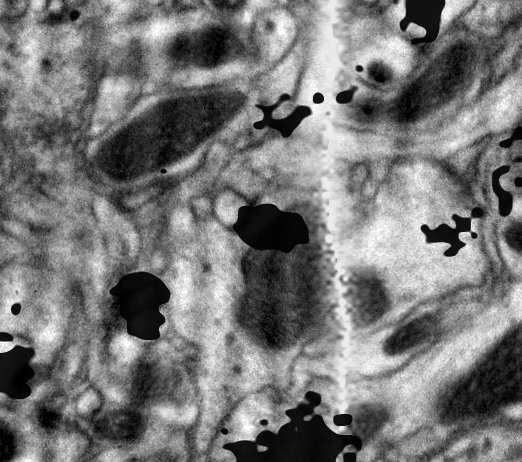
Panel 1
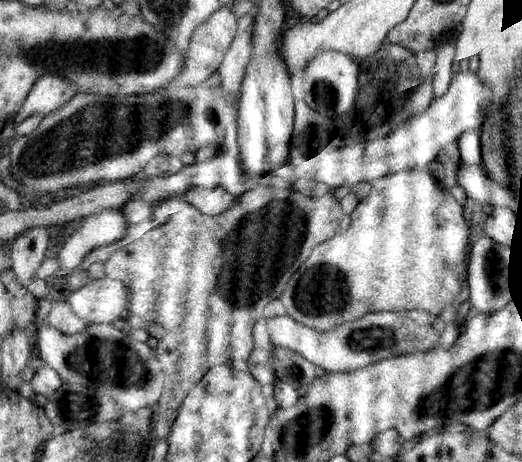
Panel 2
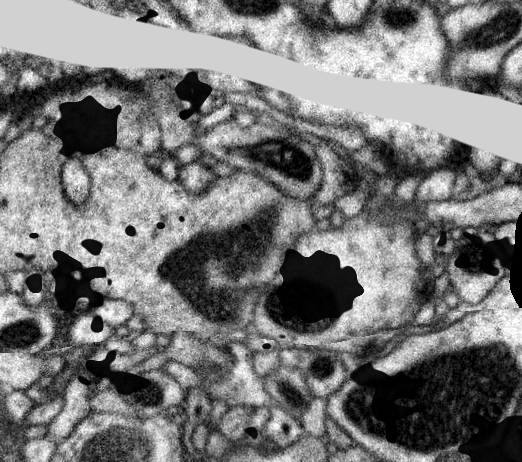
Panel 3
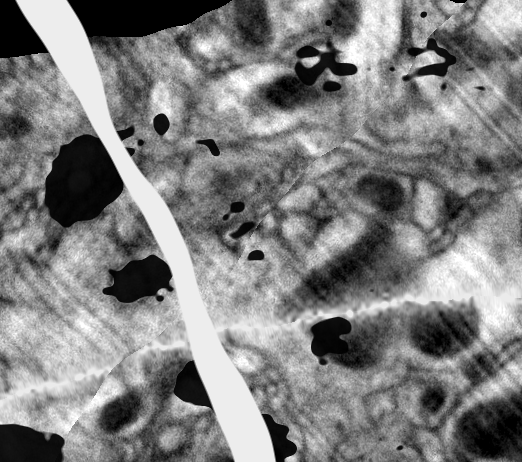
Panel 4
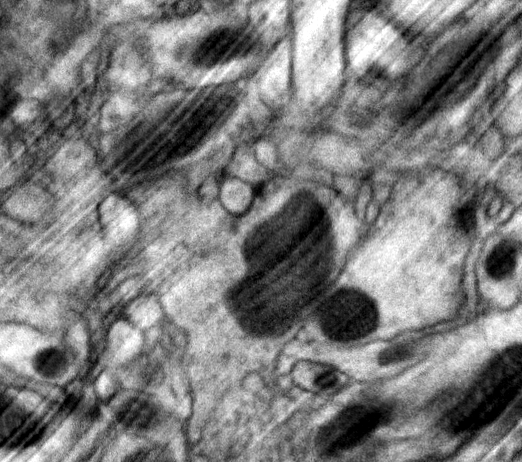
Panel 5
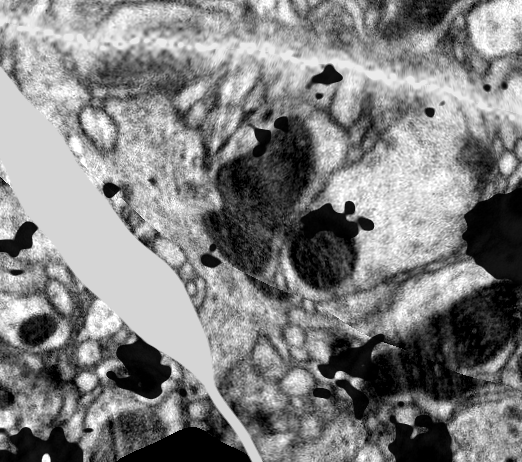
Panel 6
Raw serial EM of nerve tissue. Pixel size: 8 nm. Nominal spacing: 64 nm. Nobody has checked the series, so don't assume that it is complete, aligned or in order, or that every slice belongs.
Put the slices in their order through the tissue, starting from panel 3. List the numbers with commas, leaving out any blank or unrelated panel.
3, 4, 6, 5, 1, 2

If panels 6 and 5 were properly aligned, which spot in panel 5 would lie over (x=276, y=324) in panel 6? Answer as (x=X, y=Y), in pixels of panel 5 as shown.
(x=265, y=360)

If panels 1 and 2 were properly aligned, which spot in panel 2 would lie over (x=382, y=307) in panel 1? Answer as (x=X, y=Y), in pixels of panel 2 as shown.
(x=338, y=302)

